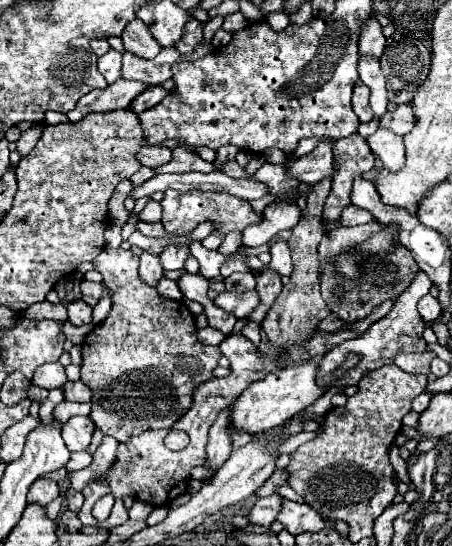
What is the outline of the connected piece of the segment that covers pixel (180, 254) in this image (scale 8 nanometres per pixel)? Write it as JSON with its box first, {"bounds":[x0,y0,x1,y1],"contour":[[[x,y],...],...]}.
{"bounds":[160,246,190,270],"contour":[[[168,246],[162,254],[160,254],[160,262],[164,270],[180,270],[188,258],[190,250],[186,246]]]}

